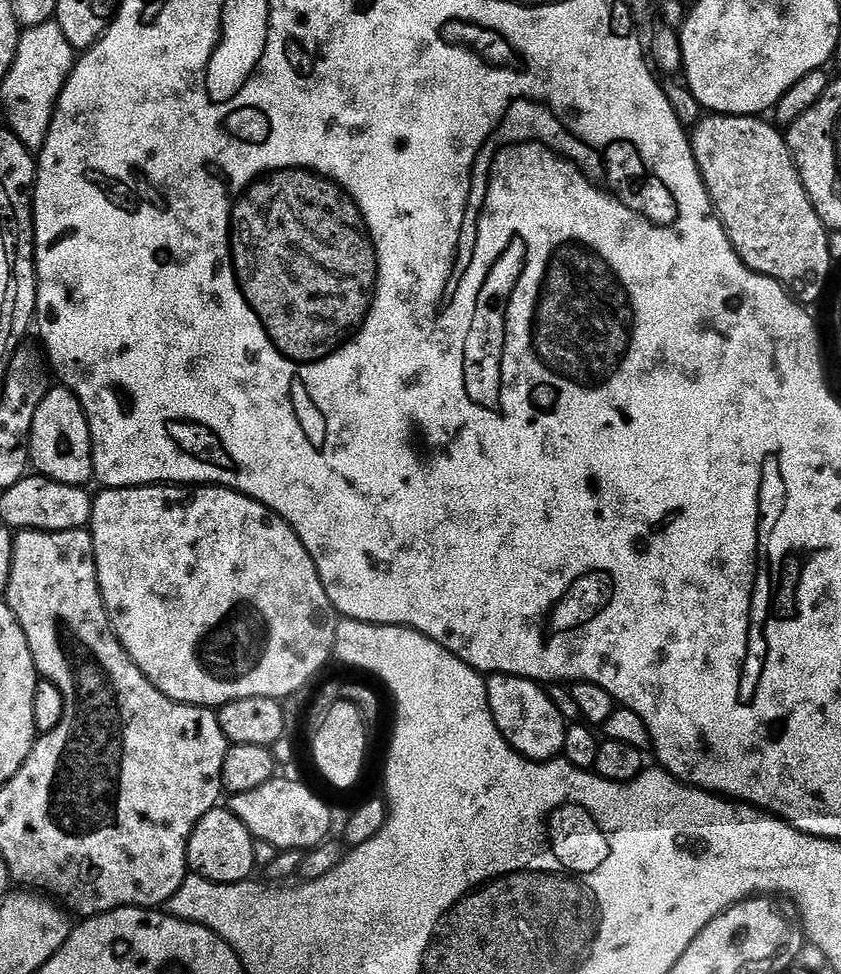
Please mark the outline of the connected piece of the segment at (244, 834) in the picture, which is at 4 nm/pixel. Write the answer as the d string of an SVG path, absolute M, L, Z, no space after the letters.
M227 807L211 808L192 831L192 837L188 843L188 867L195 875L205 876L207 880L213 880L219 884L239 884L247 881L251 877L248 875L251 874L252 868L257 867L252 832Z

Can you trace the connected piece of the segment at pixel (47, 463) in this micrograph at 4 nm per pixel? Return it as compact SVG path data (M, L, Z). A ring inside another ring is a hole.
M63 386L49 387L36 406L32 433L28 439L30 464L39 475L55 480L57 484L87 485L93 479L92 435L88 415L70 389Z

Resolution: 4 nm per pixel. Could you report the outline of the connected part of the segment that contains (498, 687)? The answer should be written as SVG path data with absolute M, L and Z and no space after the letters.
M492 674L487 677L486 683L494 722L514 751L520 752L528 760L541 762L557 759L563 753L564 715L537 681L528 680L525 676Z

